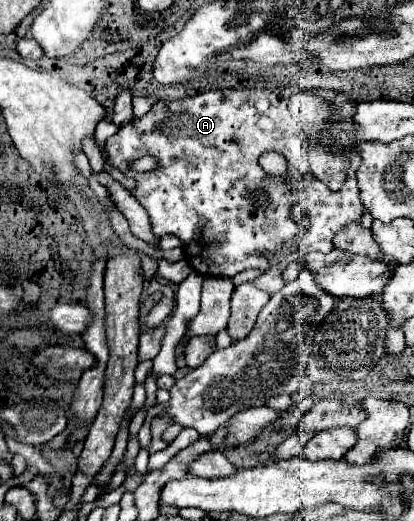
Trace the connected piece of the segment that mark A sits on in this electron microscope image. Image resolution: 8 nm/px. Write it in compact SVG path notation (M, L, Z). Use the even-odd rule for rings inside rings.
M285 86L285 88L257 88L257 90L213 90L205 94L197 94L193 98L173 100L173 102L157 102L155 108L143 116L143 126L123 124L115 136L109 136L105 140L105 154L107 162L121 170L125 176L131 176L137 180L135 198L141 202L141 206L149 212L151 218L151 230L155 236L175 234L185 242L185 252L193 248L193 258L189 258L189 264L195 272L203 276L223 276L233 278L237 272L243 272L247 268L269 268L269 260L261 256L261 252L277 252L281 266L285 268L293 256L285 256L281 250L281 244L291 242L299 236L301 242L301 256L305 256L311 250L317 252L329 252L333 250L331 234L341 230L345 224L361 216L359 212L335 212L331 210L329 222L325 220L319 224L319 232L307 232L300 228L293 220L291 208L293 202L287 184L273 174L267 174L259 166L259 156L263 152L273 150L273 142L279 140L279 134L297 134L297 122L289 114L289 98L295 94L297 88ZM151 154L159 160L159 168L143 174L129 170L127 162L139 156ZM255 192L265 192L269 206L267 208L253 208L255 206Z

